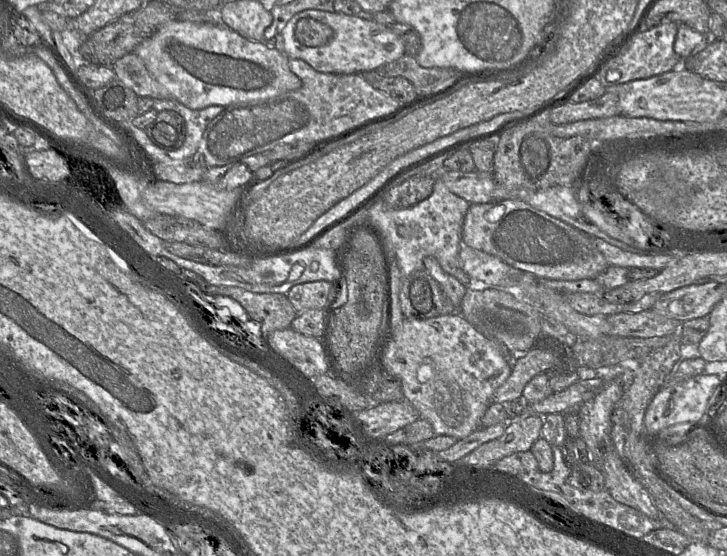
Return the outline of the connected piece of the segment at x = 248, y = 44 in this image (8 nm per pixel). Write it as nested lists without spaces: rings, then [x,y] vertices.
[[[169,21],[133,52],[167,89],[170,98],[194,110],[268,99],[302,86],[288,66],[287,55],[264,42],[249,40],[226,25]]]

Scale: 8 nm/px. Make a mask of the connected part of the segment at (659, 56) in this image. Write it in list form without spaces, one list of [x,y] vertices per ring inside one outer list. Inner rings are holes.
[[[665,22],[641,31],[631,39],[627,47],[617,57],[603,66],[597,78],[605,87],[610,87],[678,69],[683,59],[674,51],[677,32],[678,23],[675,22]]]

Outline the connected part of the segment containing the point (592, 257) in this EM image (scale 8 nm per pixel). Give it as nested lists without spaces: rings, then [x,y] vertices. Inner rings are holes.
[[[503,200],[500,202],[490,202],[490,203],[482,203],[482,204],[471,204],[466,215],[464,218],[464,223],[462,227],[462,242],[468,245],[471,248],[483,251],[485,253],[488,253],[490,255],[496,256],[506,262],[507,264],[511,265],[512,267],[522,270],[522,271],[527,271],[529,273],[534,274],[537,277],[543,277],[543,278],[548,278],[548,279],[555,279],[555,280],[580,280],[580,279],[595,279],[601,272],[603,272],[607,267],[607,262],[603,255],[599,252],[599,250],[595,247],[595,245],[592,242],[592,235],[589,235],[583,231],[580,231],[579,229],[557,219],[549,214],[538,210],[534,208],[533,206],[527,204],[524,201],[521,200]],[[495,205],[502,205],[505,207],[505,211],[503,215],[494,222],[491,222],[487,219],[487,212],[496,207]]]

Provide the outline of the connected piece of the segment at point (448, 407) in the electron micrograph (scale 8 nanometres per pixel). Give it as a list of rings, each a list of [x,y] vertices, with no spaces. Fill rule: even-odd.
[[[459,312],[424,320],[404,318],[402,323],[393,332],[392,339],[382,359],[382,368],[386,373],[396,376],[401,380],[404,398],[417,409],[421,419],[427,420],[432,425],[435,435],[452,436],[458,440],[467,437],[478,428],[487,428],[481,427],[481,419],[490,406],[490,398],[494,391],[507,380],[512,372],[511,366],[491,345],[490,341],[467,322]]]

